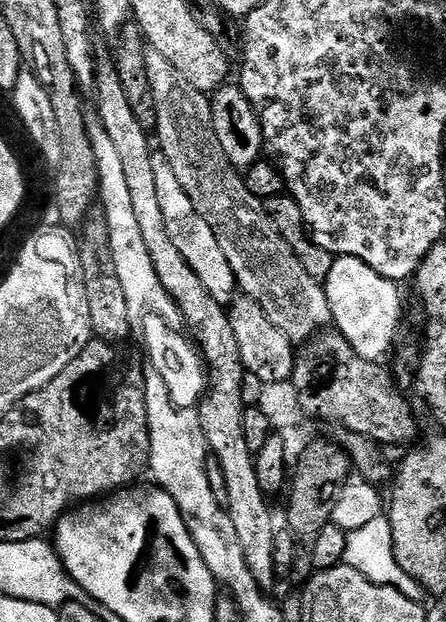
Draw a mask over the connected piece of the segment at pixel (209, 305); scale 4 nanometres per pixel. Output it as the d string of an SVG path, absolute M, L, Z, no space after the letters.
M103 43L96 47L96 88L95 96L100 96L98 112L101 123L105 125L115 150L119 152L120 162L123 164L123 173L127 178L127 186L131 194L132 206L135 217L142 230L143 242L153 259L154 270L158 273L162 287L172 296L183 320L188 325L192 324L191 336L199 346L203 359L206 362L207 372L210 374L210 388L203 394L198 405L202 431L208 440L211 456L222 467L222 475L226 479L226 495L228 500L226 508L230 519L234 519L234 531L238 531L238 539L242 542L242 551L246 563L250 567L250 575L259 583L261 589L272 591L278 584L274 565L274 541L278 530L277 523L272 522L272 505L264 495L262 488L256 489L258 475L254 454L250 447L246 447L244 434L244 377L246 370L240 357L238 342L234 337L234 330L228 318L229 310L202 287L202 279L194 275L190 263L182 259L178 247L170 239L170 231L166 231L166 219L162 219L162 206L158 204L158 182L154 179L154 163L152 155L154 145L148 142L150 133L142 129L126 97L126 90L119 79L119 71L113 54L108 54L108 49Z

